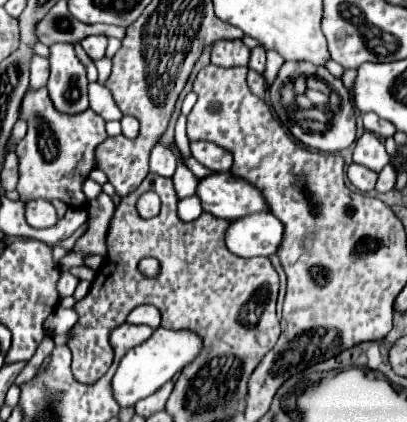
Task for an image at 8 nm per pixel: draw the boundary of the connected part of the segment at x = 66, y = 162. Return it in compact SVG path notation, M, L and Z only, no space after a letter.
M47 88L27 90L23 96L19 118L27 122L27 136L17 144L19 156L19 184L17 192L21 200L61 200L73 208L85 208L87 198L81 192L81 184L95 168L95 148L107 138L105 120L93 110L83 114L59 114L55 110Z

